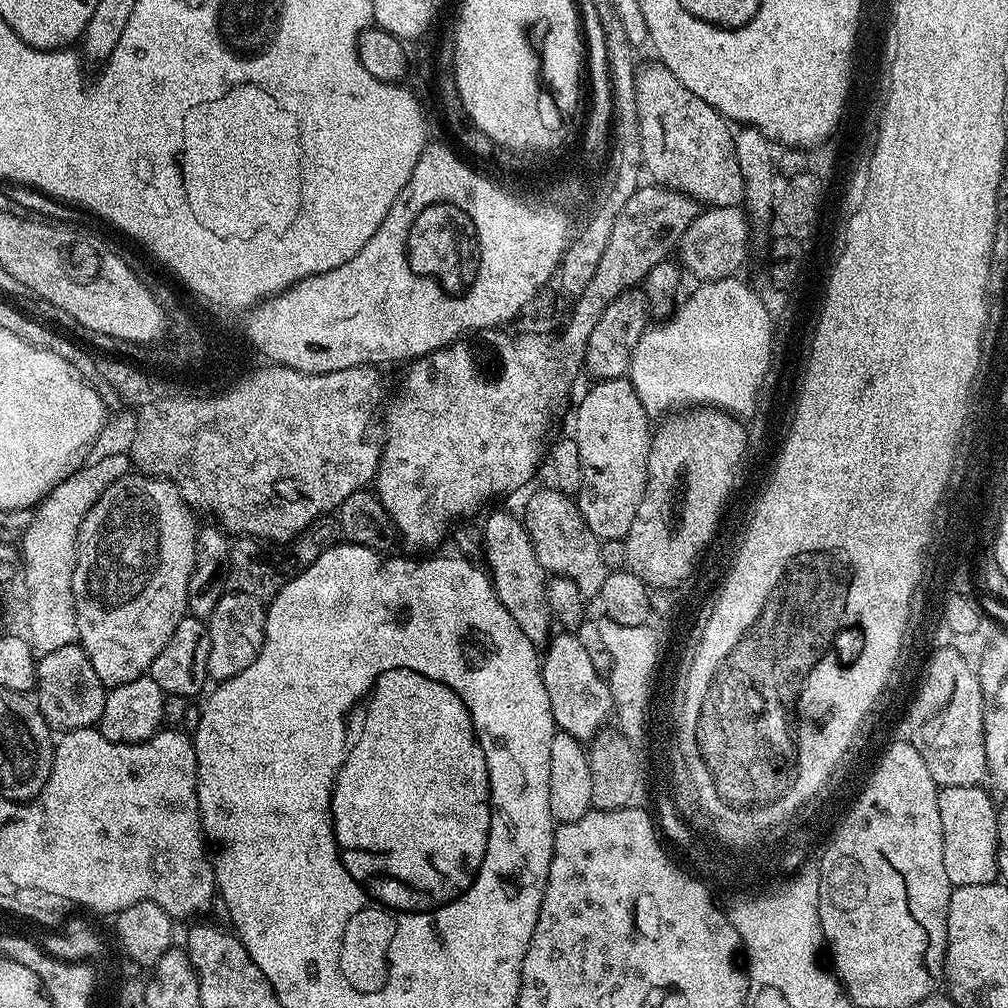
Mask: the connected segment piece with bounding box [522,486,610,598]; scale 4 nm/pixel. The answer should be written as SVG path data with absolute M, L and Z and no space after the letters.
M553 486L540 488L528 500L522 511L524 529L530 534L534 554L542 562L545 573L565 576L578 584L585 598L599 597L602 582L606 582L610 571L602 562L601 541L586 526L580 513L580 505L571 495L562 493Z

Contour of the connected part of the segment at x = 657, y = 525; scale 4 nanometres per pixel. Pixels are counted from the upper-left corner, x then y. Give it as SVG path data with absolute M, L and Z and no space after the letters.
M693 406L665 415L660 423L651 433L648 445L648 481L638 502L634 522L630 522L630 530L623 539L628 555L627 567L642 578L649 589L677 582L689 573L693 557L712 533L724 492L728 492L728 484L732 484L732 468L736 468L736 460L740 460L740 448L750 448L749 433L744 433L740 425L743 423L731 412L723 412L720 408Z

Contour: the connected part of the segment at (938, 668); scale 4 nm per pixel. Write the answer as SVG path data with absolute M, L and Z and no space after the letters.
M938 649L924 668L924 678L912 700L912 709L909 712L907 709L906 736L914 750L922 754L930 778L934 778L940 788L977 786L985 779L983 709L977 669L968 665L967 658L958 649Z

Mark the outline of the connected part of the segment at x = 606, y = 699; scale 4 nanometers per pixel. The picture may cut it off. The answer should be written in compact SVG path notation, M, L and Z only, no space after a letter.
M555 633L549 639L542 656L543 685L550 698L551 714L557 729L581 742L588 742L609 723L607 720L613 715L615 704L612 692L607 679L598 674L587 648L574 636L576 634L560 633L564 634Z

